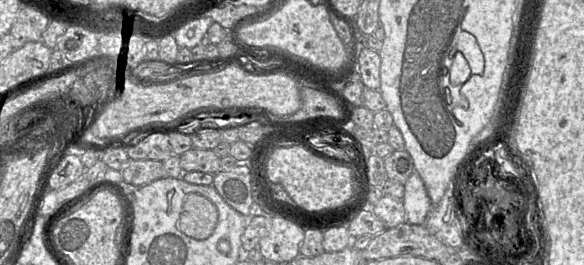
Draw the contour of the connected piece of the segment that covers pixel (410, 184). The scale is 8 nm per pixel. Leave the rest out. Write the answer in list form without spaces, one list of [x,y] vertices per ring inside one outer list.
[[[415,169],[404,183],[404,188],[402,202],[405,208],[406,222],[423,225],[431,210],[431,200],[423,180]]]

